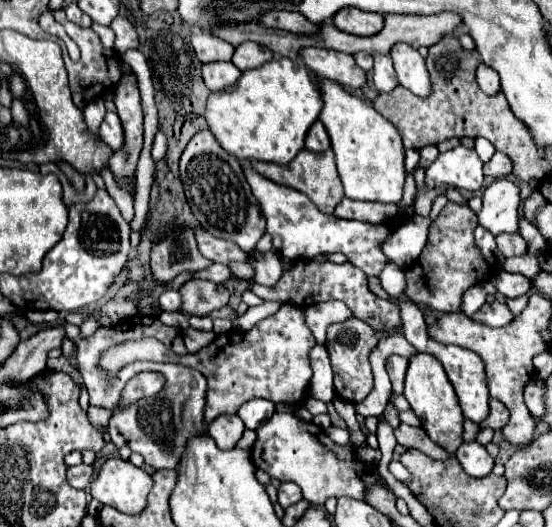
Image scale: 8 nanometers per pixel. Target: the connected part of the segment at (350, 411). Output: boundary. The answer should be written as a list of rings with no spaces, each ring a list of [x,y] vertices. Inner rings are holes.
[[[339,398],[339,414],[347,422],[351,432],[351,446],[337,446],[329,440],[325,430],[313,422],[305,422],[289,412],[275,412],[267,422],[257,428],[257,442],[251,450],[253,464],[259,470],[265,470],[269,476],[279,478],[281,482],[297,482],[303,490],[303,498],[313,506],[323,506],[329,496],[349,496],[355,500],[365,498],[369,484],[377,484],[377,472],[373,466],[367,466],[357,460],[355,448],[365,444],[365,434],[361,432],[355,406]]]

